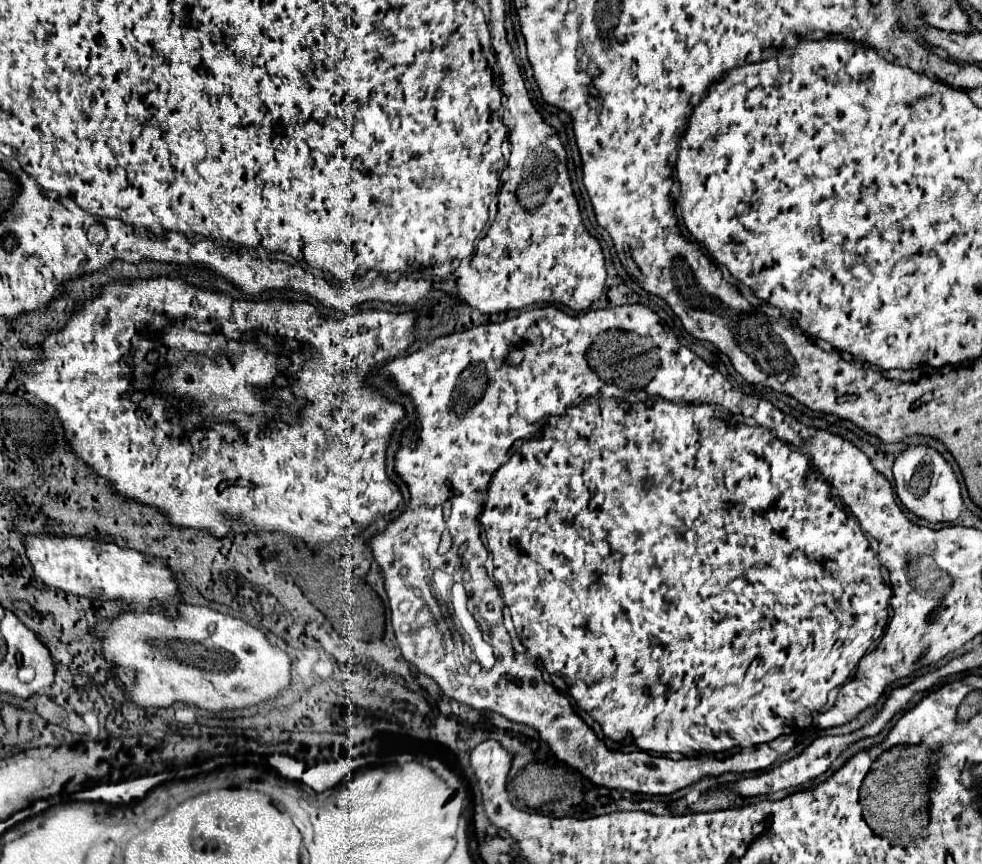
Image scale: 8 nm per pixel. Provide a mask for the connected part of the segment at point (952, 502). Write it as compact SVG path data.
M923 443L907 445L895 459L893 475L895 475L897 497L917 517L927 519L931 523L937 523L937 521L949 523L959 517L961 503L963 503L959 481L951 469L951 465L933 447L923 445Z

